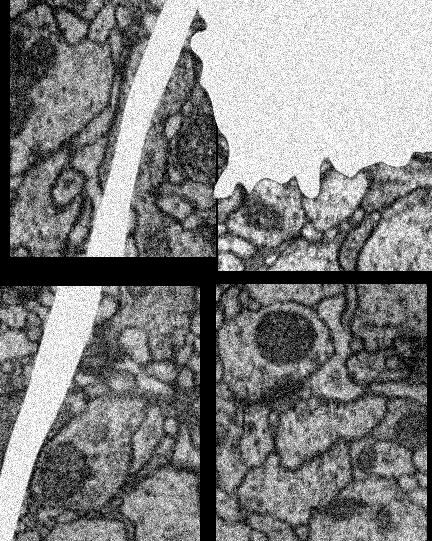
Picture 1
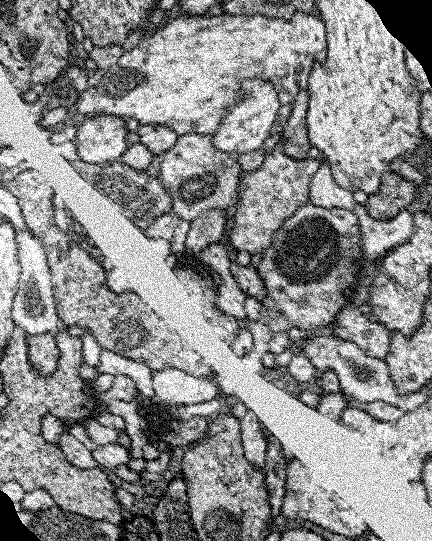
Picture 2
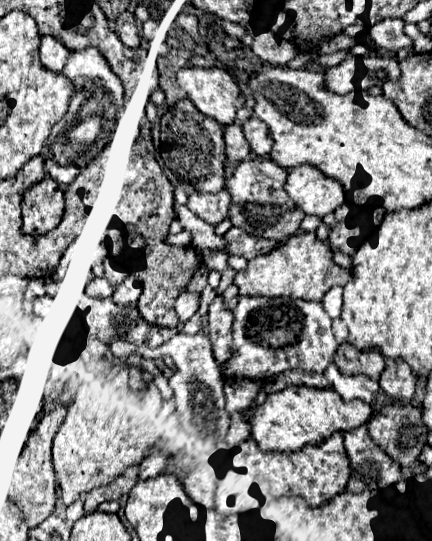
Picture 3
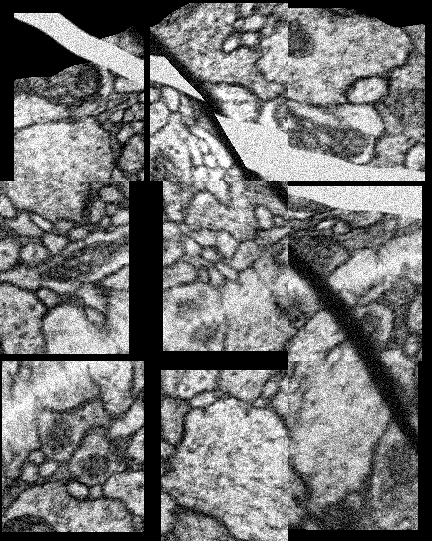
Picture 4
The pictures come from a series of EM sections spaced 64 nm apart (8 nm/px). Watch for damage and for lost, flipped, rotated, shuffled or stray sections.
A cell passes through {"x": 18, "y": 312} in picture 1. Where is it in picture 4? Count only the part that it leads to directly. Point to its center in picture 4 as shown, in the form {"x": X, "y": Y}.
{"x": 155, "y": 117}

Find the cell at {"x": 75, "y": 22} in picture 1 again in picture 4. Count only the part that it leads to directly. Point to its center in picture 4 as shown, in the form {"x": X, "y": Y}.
{"x": 371, "y": 90}

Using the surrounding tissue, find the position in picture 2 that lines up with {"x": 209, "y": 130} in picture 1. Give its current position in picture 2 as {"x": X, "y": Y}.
{"x": 119, "y": 183}

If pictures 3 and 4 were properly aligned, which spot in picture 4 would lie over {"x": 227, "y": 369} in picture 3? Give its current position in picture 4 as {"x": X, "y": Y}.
{"x": 114, "y": 284}

